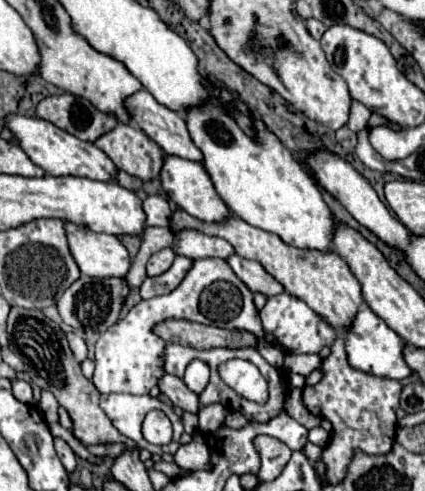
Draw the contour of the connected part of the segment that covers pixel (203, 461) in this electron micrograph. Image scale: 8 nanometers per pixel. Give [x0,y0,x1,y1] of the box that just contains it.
[175,430,213,470]

